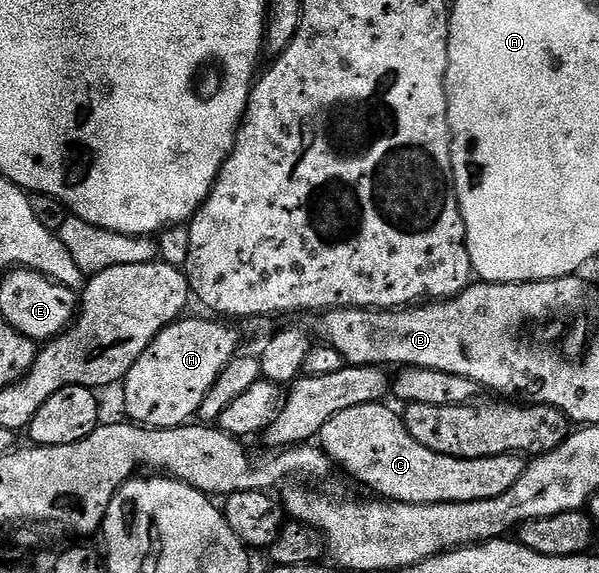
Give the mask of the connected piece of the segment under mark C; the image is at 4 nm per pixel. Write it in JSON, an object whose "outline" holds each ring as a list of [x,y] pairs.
{"outline":[[[381,402],[350,406],[350,410],[334,414],[334,418],[322,426],[318,437],[319,447],[333,465],[365,484],[372,491],[369,493],[397,504],[457,504],[498,498],[498,494],[506,494],[506,490],[522,478],[526,464],[516,454],[463,460],[426,450],[422,442],[410,438],[403,415],[386,405]]]}

